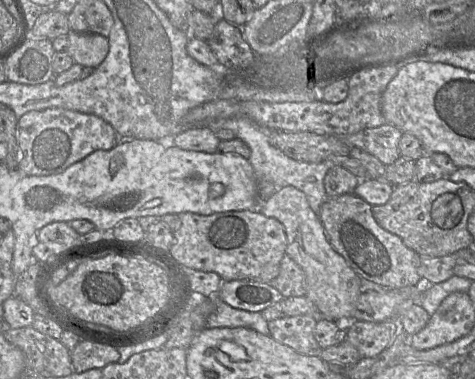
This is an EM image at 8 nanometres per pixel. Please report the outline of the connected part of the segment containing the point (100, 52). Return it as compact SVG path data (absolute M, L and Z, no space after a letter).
M70 30L67 52L75 63L96 69L108 55L109 40L108 37L97 33Z

